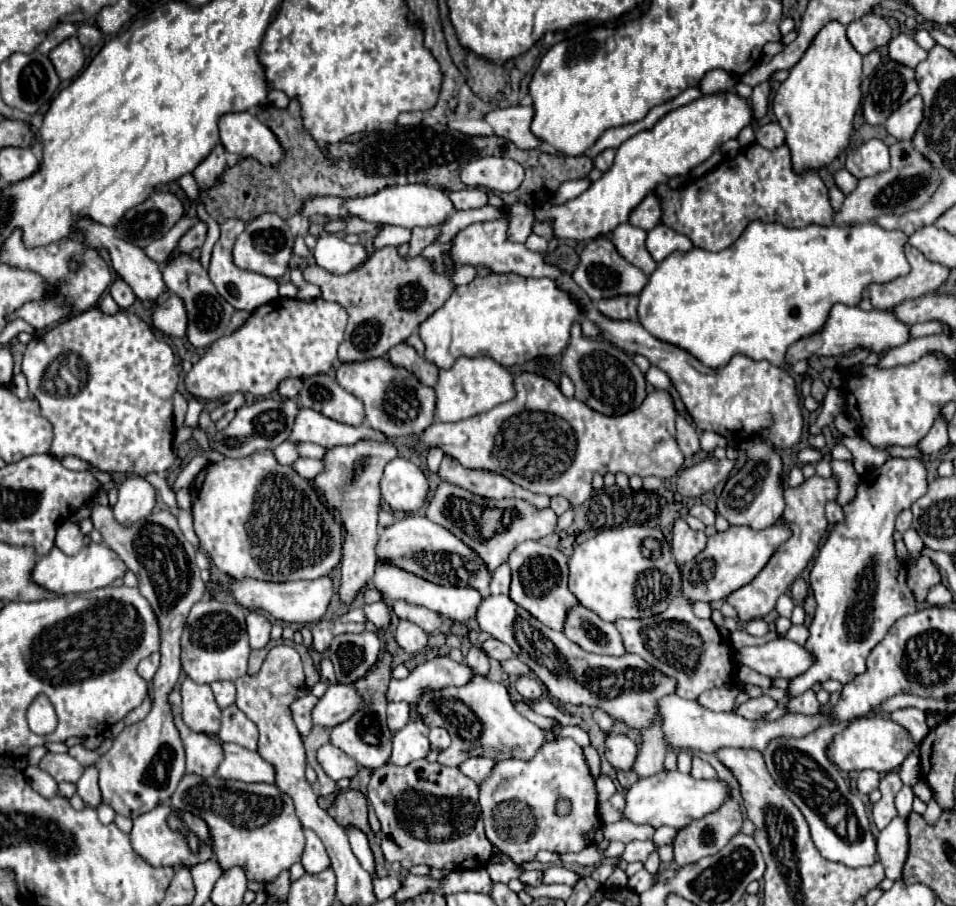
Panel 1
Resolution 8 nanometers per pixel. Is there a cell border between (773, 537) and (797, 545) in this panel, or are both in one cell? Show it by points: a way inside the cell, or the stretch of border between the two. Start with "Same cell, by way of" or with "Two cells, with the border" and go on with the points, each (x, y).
Two cells, with the border (746, 585), (753, 581), (765, 568), (769, 559), (775, 554), (775, 551), (791, 538), (792, 529), (787, 522), (782, 520)

